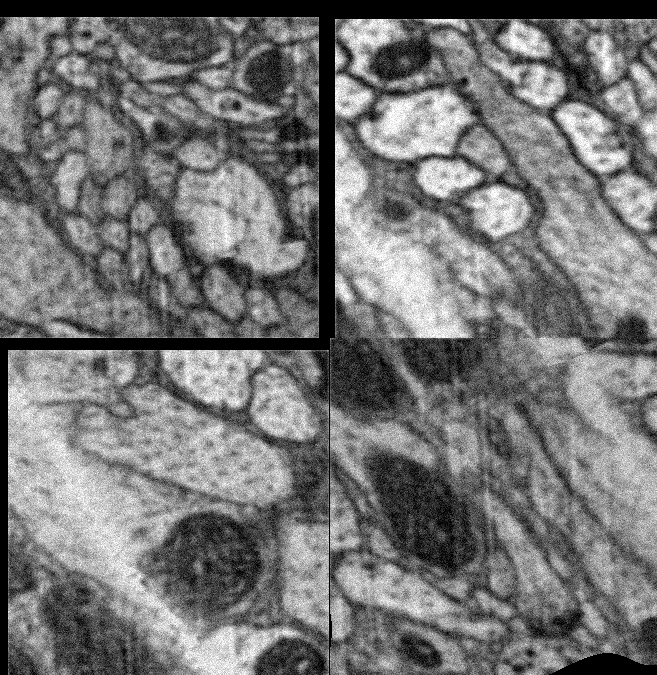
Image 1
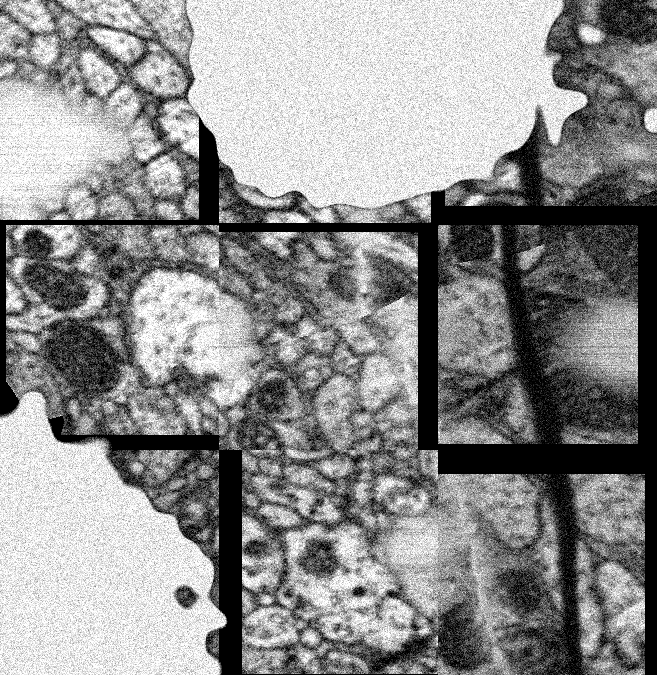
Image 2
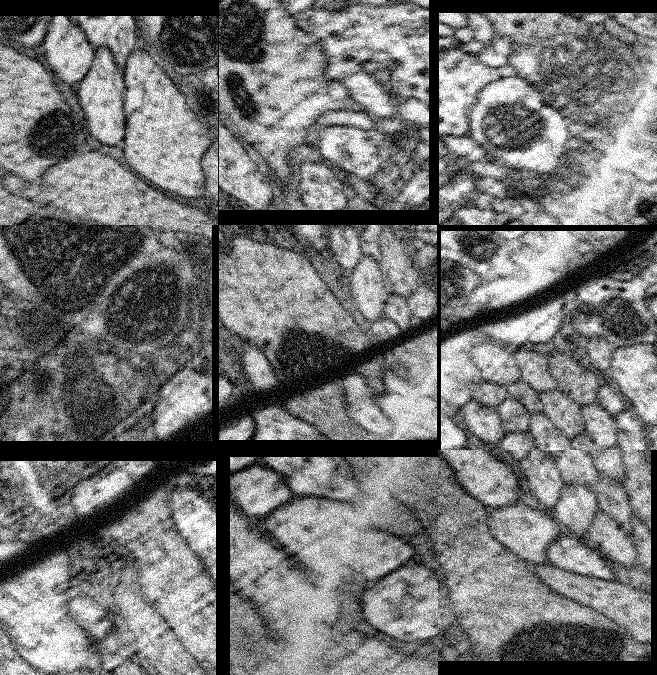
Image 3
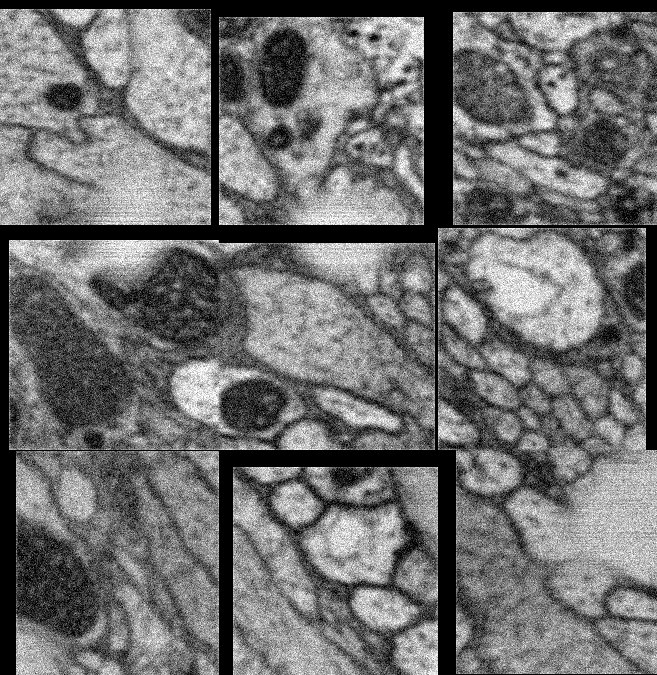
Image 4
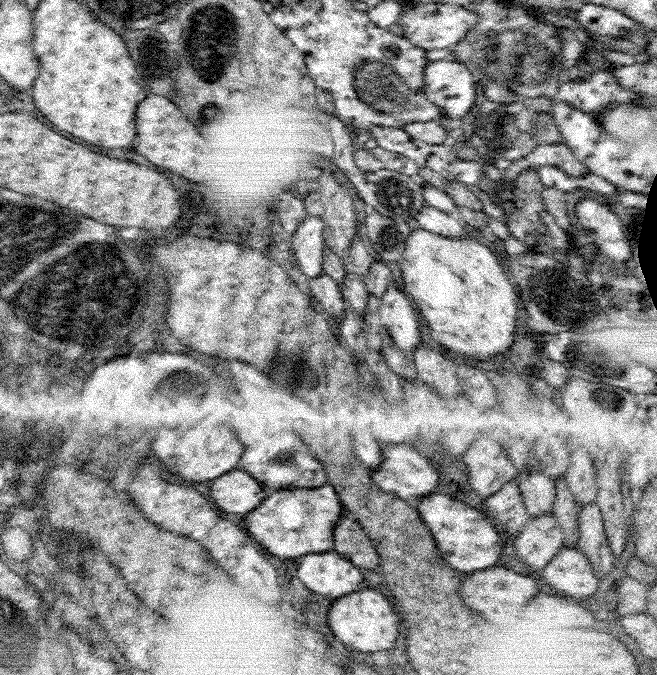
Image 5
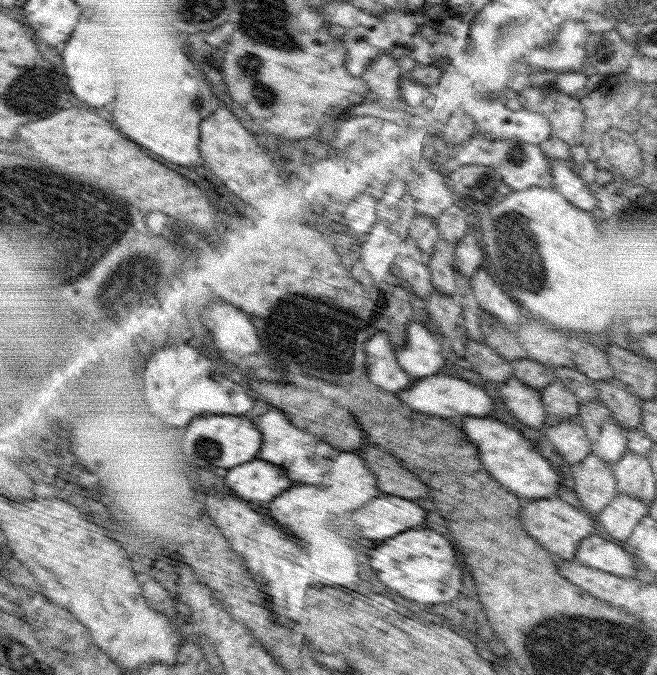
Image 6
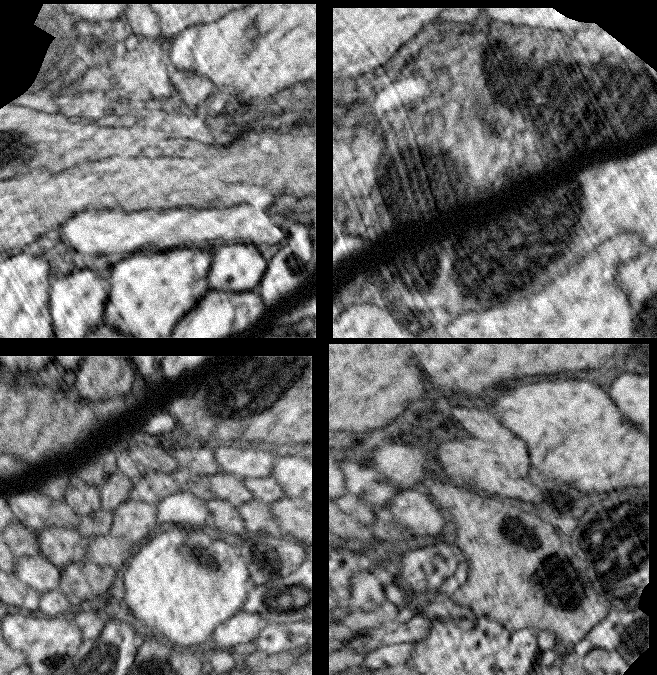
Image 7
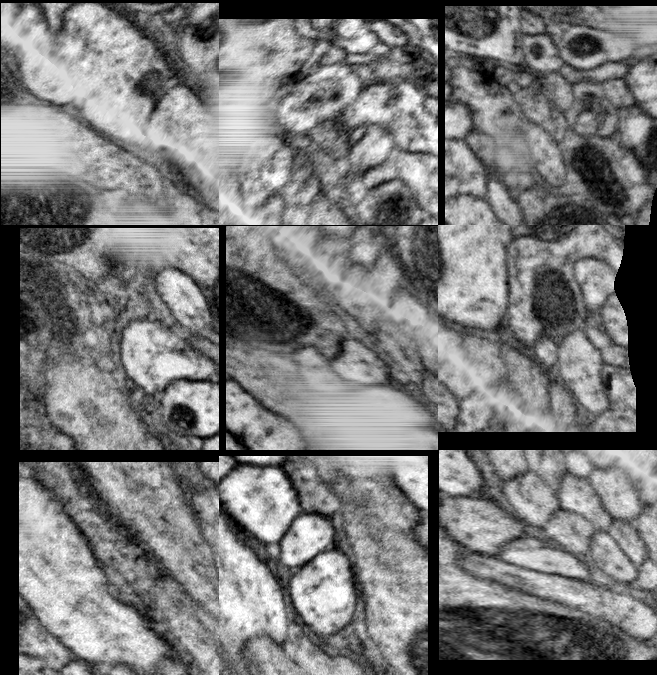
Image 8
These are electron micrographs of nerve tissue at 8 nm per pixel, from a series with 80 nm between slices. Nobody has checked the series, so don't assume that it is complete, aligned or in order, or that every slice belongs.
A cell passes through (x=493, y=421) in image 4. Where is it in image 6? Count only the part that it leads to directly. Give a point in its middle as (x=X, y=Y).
(x=525, y=403)

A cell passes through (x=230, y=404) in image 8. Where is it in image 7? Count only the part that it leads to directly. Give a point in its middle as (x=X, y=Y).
(x=223, y=323)

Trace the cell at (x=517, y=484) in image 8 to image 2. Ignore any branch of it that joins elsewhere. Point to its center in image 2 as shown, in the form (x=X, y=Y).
(x=147, y=142)

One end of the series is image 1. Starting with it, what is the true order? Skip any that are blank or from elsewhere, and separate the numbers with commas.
1, 4, 5, 2, 7, 3, 6, 8

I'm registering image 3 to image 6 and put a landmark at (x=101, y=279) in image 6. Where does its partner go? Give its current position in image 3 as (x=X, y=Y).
(x=110, y=301)

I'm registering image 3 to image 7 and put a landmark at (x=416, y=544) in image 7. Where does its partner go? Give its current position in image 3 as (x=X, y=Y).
(x=350, y=170)

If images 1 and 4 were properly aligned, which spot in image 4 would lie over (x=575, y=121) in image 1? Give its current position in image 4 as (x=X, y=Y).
(x=536, y=514)

